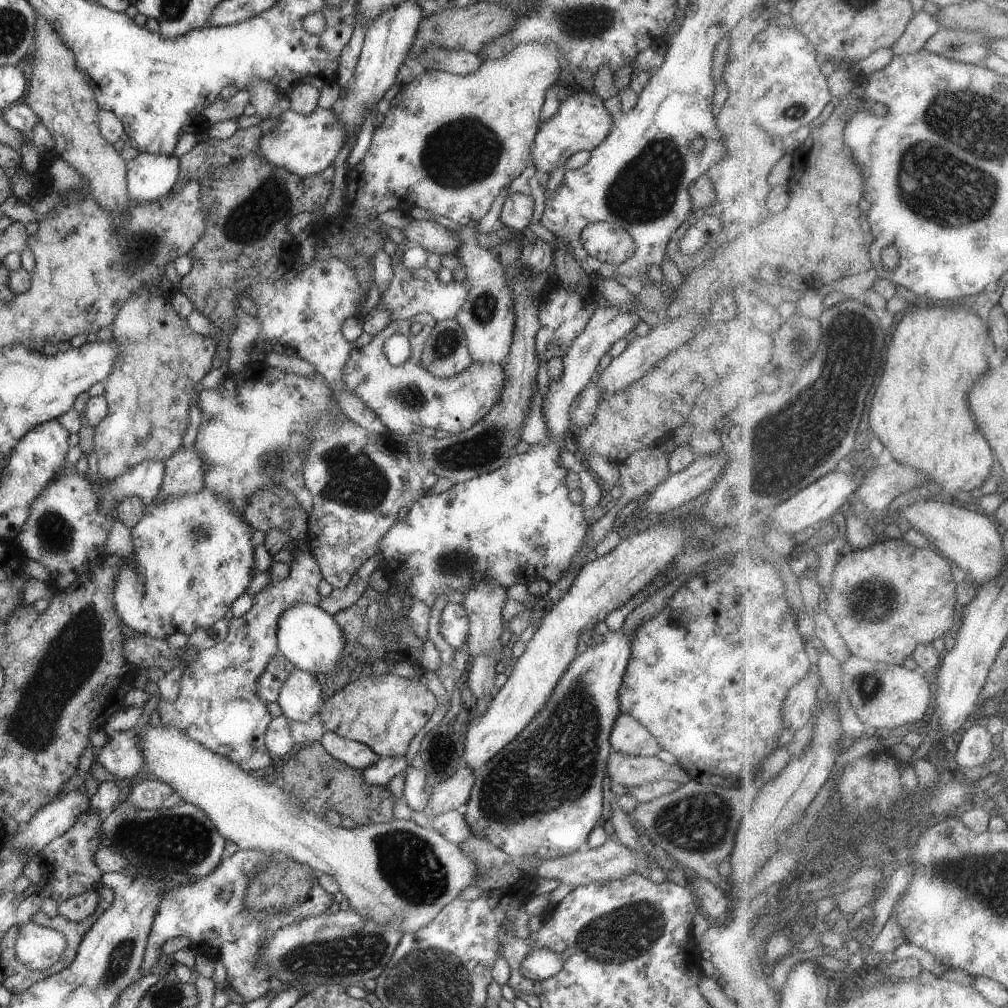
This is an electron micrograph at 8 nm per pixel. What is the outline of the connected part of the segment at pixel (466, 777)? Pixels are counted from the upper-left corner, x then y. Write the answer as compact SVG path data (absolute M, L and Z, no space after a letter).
M462 765L449 779L433 786L429 806L438 815L449 810L463 810L476 779L476 772L468 765Z

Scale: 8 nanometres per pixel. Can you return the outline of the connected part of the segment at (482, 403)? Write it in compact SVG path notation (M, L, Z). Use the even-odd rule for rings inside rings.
M420 313L412 318L394 319L372 341L361 348L353 348L342 371L342 382L351 393L382 421L392 433L410 436L417 428L434 428L457 435L474 426L498 402L505 385L503 365L472 363L466 370L449 379L441 379L427 371L421 363L426 337L435 325L435 318ZM392 335L408 337L410 356L404 364L390 364L383 344Z

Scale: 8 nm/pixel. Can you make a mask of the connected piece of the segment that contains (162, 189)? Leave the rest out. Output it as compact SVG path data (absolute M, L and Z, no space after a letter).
M139 153L127 161L130 199L154 202L173 190L179 175L179 158L172 155Z

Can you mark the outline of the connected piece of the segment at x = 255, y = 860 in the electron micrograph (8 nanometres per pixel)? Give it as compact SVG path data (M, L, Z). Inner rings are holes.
M240 849L230 858L222 860L209 875L192 880L188 886L171 886L165 890L147 938L141 972L152 968L160 960L162 944L166 940L187 936L191 941L190 948L224 964L228 986L242 996L246 1003L266 995L271 989L269 972L259 963L259 954L267 938L283 926L299 923L302 919L335 908L333 895L326 893L316 880L307 898L293 909L281 910L276 915L265 911L247 911L243 902L247 886L254 874L260 872L268 861L269 856L265 852Z

